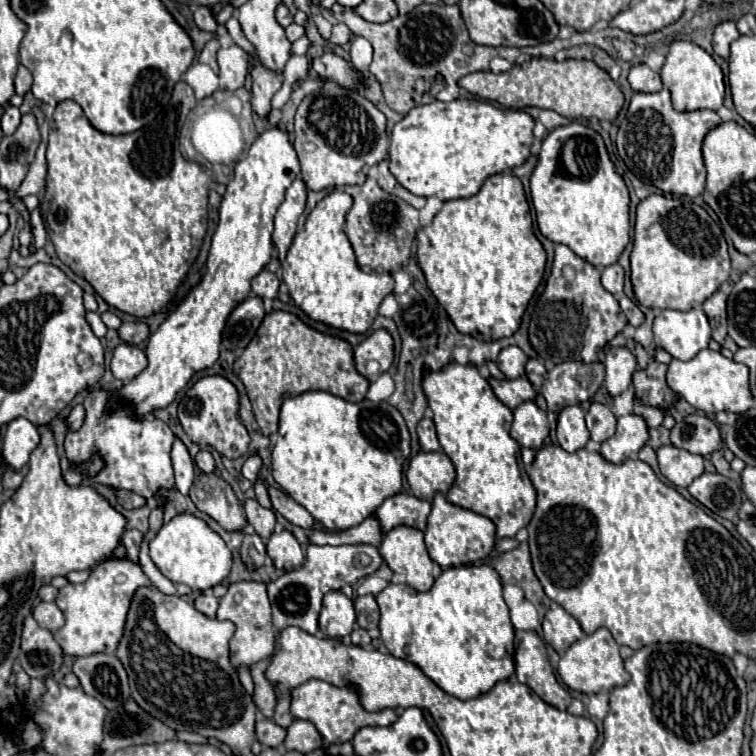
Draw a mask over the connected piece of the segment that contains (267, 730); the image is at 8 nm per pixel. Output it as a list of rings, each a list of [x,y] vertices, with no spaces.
[[[259,720],[257,722],[257,728],[255,728],[255,734],[257,734],[257,740],[263,746],[277,748],[277,746],[283,744],[287,730],[281,728],[281,726],[277,726],[273,720]]]

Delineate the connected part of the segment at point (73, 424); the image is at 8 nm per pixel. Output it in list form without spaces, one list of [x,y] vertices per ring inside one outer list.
[[[77,404],[71,408],[71,412],[67,416],[67,430],[75,432],[77,428],[81,428],[83,422],[85,422],[85,408],[83,404]]]

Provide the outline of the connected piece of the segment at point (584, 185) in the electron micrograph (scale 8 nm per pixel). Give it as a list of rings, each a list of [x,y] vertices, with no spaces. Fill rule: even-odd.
[[[567,124],[551,130],[541,144],[539,162],[531,174],[531,196],[541,234],[555,244],[569,246],[577,256],[597,268],[615,264],[629,244],[629,190],[623,178],[615,172],[601,134],[589,126]]]

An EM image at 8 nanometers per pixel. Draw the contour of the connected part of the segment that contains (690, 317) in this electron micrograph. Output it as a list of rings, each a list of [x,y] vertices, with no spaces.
[[[693,308],[687,312],[661,310],[661,312],[657,312],[657,316],[653,320],[653,334],[655,334],[655,342],[661,348],[665,348],[673,358],[691,360],[699,350],[707,348],[707,344],[711,340],[711,326],[701,308]]]

